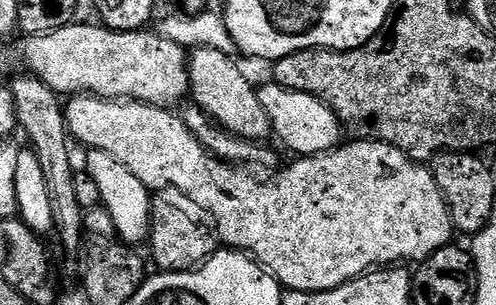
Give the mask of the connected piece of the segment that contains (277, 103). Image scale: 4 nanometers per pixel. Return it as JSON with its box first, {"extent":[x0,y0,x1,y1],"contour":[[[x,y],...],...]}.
{"extent":[256,81,343,156],"contour":[[[272,81],[266,83],[266,87],[256,88],[256,102],[266,110],[272,134],[276,137],[278,135],[294,151],[294,156],[321,155],[325,151],[333,150],[342,142],[343,124],[322,99],[316,99],[315,96],[302,91],[289,91]]]}

